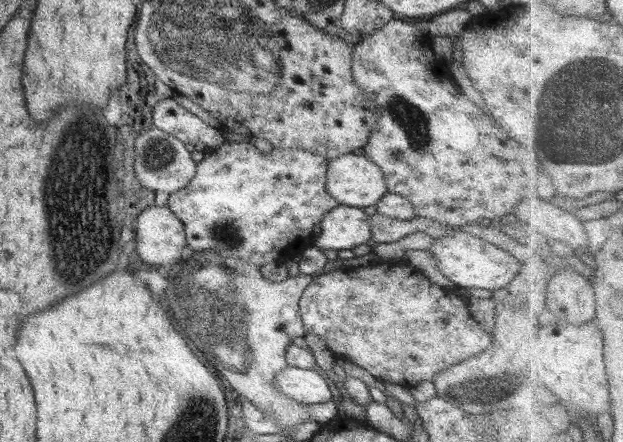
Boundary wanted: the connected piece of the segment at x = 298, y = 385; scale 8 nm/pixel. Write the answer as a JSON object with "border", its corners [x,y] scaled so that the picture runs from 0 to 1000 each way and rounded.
{"border":[[[464,828],[443,851],[441,878],[486,914],[531,907],[531,876],[506,837]]]}

